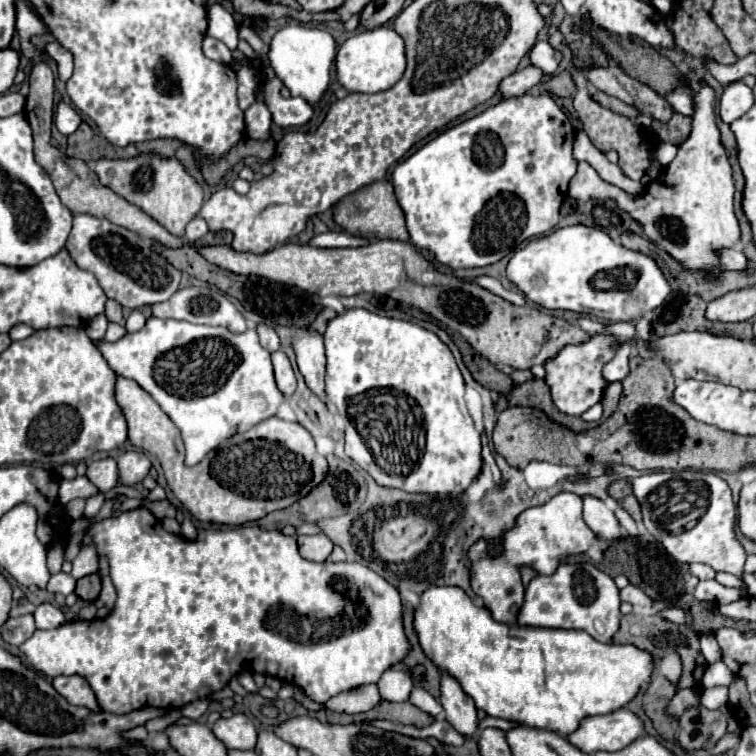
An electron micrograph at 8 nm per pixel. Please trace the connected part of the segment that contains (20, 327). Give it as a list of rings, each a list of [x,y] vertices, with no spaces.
[[[18,324],[10,330],[9,336],[12,341],[17,341],[31,336],[33,332],[34,332],[34,329],[32,329],[31,327],[25,324]]]

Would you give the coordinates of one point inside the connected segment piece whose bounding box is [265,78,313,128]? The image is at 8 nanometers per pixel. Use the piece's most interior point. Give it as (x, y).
(291, 112)

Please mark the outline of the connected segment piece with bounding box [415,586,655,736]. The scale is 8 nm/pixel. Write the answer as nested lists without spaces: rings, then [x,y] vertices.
[[[433,586],[429,588],[423,596],[421,596],[421,608],[417,608],[415,612],[415,630],[419,634],[419,642],[423,652],[441,668],[447,670],[453,678],[459,680],[459,684],[463,686],[463,690],[475,700],[475,706],[485,710],[489,716],[497,716],[509,722],[519,722],[523,726],[529,728],[537,728],[537,730],[549,730],[561,736],[569,736],[571,732],[575,732],[581,724],[583,718],[587,716],[599,716],[599,714],[611,714],[617,712],[619,708],[627,706],[641,690],[643,684],[651,684],[653,676],[655,676],[655,658],[651,656],[651,652],[641,650],[633,644],[603,644],[599,640],[595,640],[593,636],[589,636],[583,630],[553,630],[553,628],[531,628],[531,626],[515,626],[515,624],[499,624],[491,618],[487,608],[479,608],[471,602],[471,598],[461,590],[461,588],[453,588],[453,586]]]

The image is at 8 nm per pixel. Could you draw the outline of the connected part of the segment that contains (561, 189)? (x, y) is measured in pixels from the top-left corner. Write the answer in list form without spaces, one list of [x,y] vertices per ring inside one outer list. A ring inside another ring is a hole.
[[[541,94],[541,96],[519,96],[519,98],[509,98],[509,100],[501,100],[499,104],[487,108],[485,112],[481,112],[479,116],[465,120],[449,130],[445,130],[443,134],[439,134],[437,138],[433,138],[431,142],[427,142],[423,148],[419,148],[413,156],[409,156],[407,160],[399,162],[393,170],[393,186],[395,186],[395,194],[399,200],[399,206],[405,214],[405,224],[407,224],[407,232],[411,238],[411,244],[421,252],[427,250],[433,256],[433,262],[437,262],[439,266],[447,266],[451,270],[457,268],[479,268],[479,266],[489,266],[499,262],[503,256],[507,256],[511,252],[511,248],[519,246],[521,242],[525,242],[531,236],[539,236],[545,234],[549,230],[553,230],[559,222],[559,206],[567,194],[567,186],[569,180],[573,178],[573,174],[577,172],[577,162],[573,160],[573,138],[575,138],[575,130],[569,122],[569,118],[563,114],[563,110],[553,102],[553,98],[549,94]],[[497,138],[503,146],[503,152],[497,152]]]

